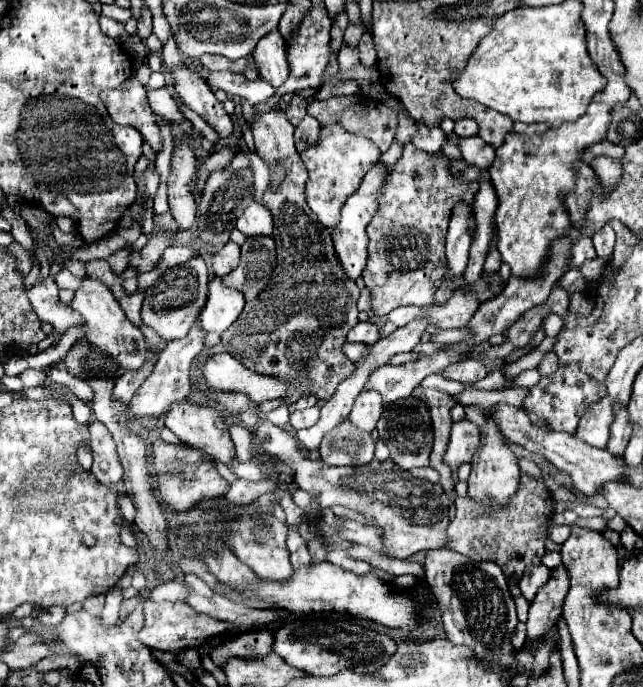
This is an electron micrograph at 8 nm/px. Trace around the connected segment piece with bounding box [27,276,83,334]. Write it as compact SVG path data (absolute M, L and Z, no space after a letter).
M47 276L43 280L37 280L27 290L27 296L29 296L29 302L31 302L35 314L43 322L51 322L53 328L63 334L67 328L83 322L83 318L79 318L79 314L75 314L75 310L71 310L67 304L61 304L57 292L59 292L59 288L57 288L55 280L51 276Z

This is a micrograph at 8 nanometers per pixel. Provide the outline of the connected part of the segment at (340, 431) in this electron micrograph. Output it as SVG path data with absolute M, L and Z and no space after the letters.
M341 422L327 438L321 442L321 460L329 466L363 466L373 460L375 444L371 434L363 434L363 430L355 430L351 422Z

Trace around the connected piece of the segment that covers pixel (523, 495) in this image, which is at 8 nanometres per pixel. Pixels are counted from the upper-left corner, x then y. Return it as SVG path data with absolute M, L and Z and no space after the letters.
M521 474L519 494L515 494L515 498L511 498L511 506L499 514L483 514L483 510L479 510L479 506L475 506L475 502L471 502L467 496L457 498L455 506L457 514L447 526L449 550L455 550L475 562L495 562L503 574L513 580L519 580L527 566L541 564L541 558L545 554L547 528L551 522L549 518L553 516L551 494L549 490L545 492L545 484L539 484L533 478Z

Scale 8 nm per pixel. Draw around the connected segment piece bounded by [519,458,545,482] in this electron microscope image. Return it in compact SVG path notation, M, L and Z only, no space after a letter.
M523 458L519 460L519 466L521 471L527 473L532 476L539 482L545 482L545 479L542 476L540 468L532 461Z

